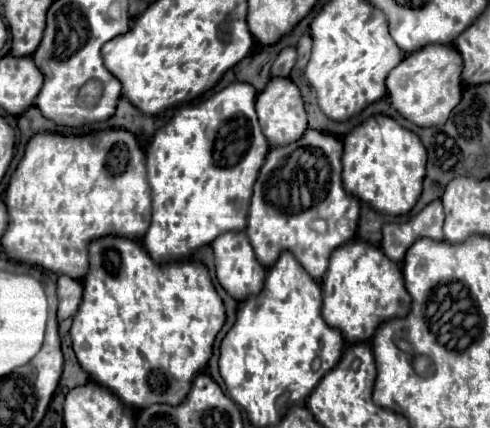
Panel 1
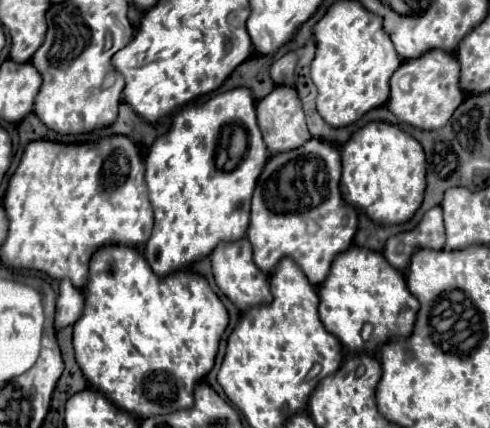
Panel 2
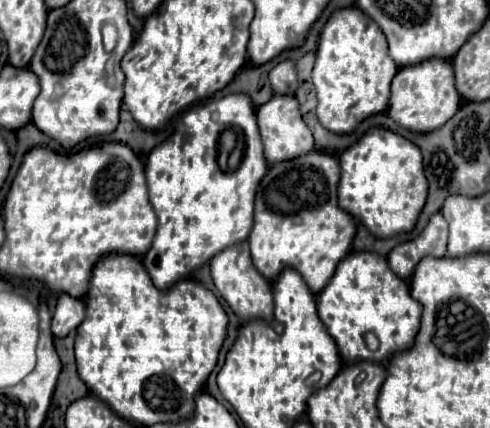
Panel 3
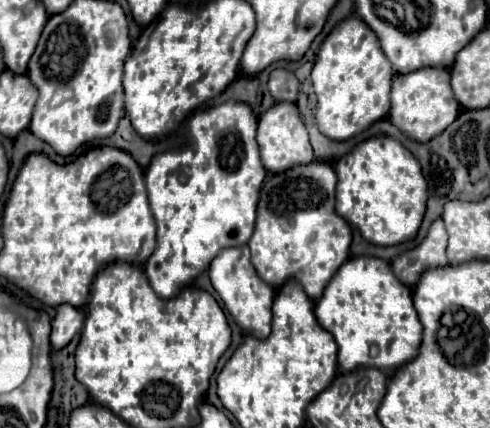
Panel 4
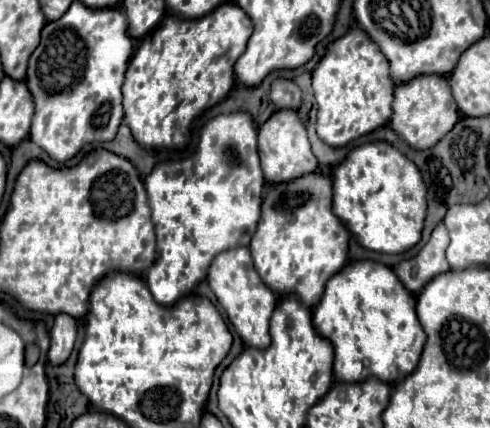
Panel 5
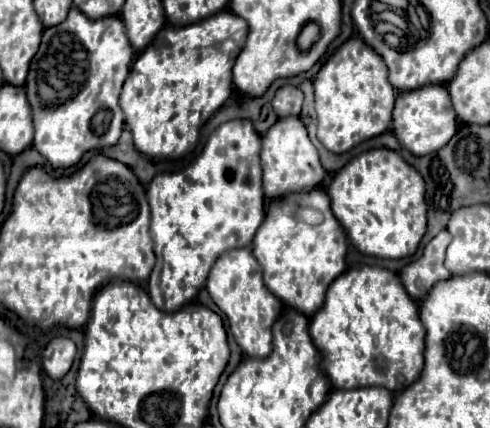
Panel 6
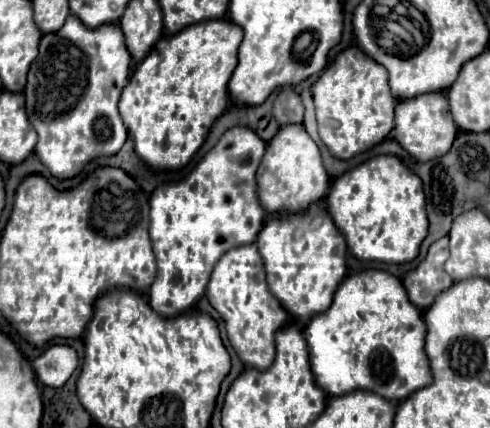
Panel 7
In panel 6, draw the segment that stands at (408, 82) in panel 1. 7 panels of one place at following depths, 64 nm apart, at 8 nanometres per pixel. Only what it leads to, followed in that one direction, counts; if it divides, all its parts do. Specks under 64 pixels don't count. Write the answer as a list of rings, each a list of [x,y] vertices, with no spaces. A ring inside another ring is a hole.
[[[432,84],[432,88],[420,88],[420,92],[400,92],[394,104],[392,132],[400,144],[416,156],[424,156],[440,150],[456,132],[458,116],[452,108],[448,88],[444,84]]]

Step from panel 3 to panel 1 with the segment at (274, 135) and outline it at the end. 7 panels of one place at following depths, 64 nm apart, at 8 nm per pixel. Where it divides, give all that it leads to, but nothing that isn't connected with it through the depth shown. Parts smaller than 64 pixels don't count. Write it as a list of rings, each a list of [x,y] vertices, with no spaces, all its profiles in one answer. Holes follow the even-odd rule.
[[[272,76],[270,82],[266,84],[266,88],[256,98],[256,112],[258,112],[260,126],[262,126],[264,136],[268,138],[270,146],[284,146],[284,144],[298,140],[308,126],[308,118],[306,118],[300,90],[290,78]]]

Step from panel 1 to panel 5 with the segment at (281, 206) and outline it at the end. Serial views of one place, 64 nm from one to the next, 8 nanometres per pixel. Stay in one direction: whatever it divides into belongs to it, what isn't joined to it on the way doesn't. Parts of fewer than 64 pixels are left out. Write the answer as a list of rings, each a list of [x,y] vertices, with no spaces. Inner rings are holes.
[[[316,172],[316,176],[300,176],[288,184],[266,184],[262,200],[262,216],[250,242],[256,272],[268,288],[284,296],[296,292],[300,300],[314,308],[326,282],[348,260],[350,232],[332,214],[332,178]]]

